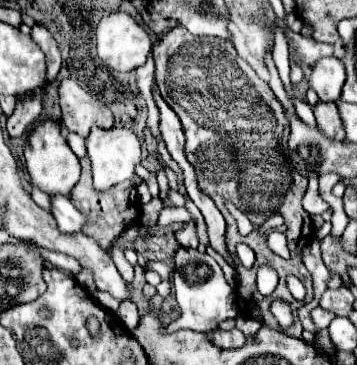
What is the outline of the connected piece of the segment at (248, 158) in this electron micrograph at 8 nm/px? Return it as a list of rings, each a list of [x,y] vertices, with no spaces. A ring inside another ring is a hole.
[[[178,26],[166,32],[154,44],[152,54],[156,60],[156,84],[160,88],[160,94],[178,114],[184,126],[184,152],[188,162],[196,170],[198,188],[216,202],[222,216],[226,218],[228,250],[236,248],[238,244],[248,244],[256,252],[256,260],[260,260],[260,266],[268,262],[278,268],[278,288],[272,296],[266,296],[260,302],[254,302],[258,264],[254,264],[252,268],[238,268],[240,292],[252,292],[252,298],[246,300],[252,300],[252,304],[256,304],[262,324],[274,329],[277,329],[279,324],[269,311],[272,300],[278,298],[288,302],[292,308],[294,324],[285,330],[285,333],[300,338],[302,326],[298,322],[298,309],[304,302],[294,300],[286,286],[286,276],[294,274],[296,278],[300,278],[308,294],[312,296],[312,278],[300,256],[302,226],[310,224],[310,216],[302,208],[302,194],[306,192],[308,180],[304,180],[304,176],[300,176],[290,164],[290,160],[284,156],[284,128],[288,126],[288,120],[280,102],[274,98],[270,86],[260,80],[258,74],[250,68],[250,64],[238,56],[236,48],[228,40],[194,36],[184,26]],[[280,170],[284,170],[284,174],[288,176],[282,176]],[[226,200],[234,202],[236,208],[242,210],[256,226],[264,222],[264,216],[282,214],[284,224],[280,226],[280,232],[290,238],[290,258],[274,260],[274,252],[268,248],[268,244],[264,244],[264,238],[258,238],[258,232],[252,232],[246,238],[240,236],[234,218],[222,204]]]

